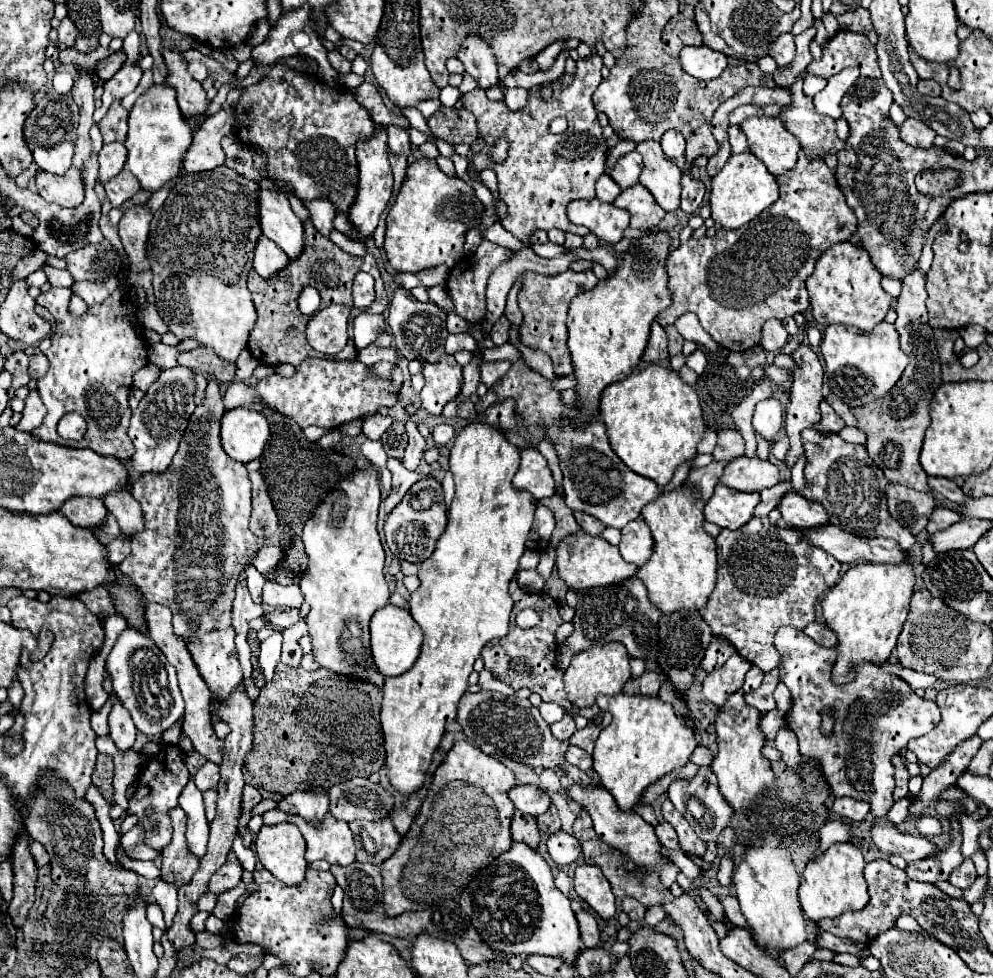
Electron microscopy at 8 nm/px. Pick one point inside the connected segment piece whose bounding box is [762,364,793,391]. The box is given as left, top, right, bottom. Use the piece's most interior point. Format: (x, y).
(780, 377)

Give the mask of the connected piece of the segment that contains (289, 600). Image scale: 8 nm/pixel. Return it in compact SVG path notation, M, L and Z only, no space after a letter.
M267 582L263 588L263 602L273 608L301 608L303 592L299 584L281 586L275 582Z

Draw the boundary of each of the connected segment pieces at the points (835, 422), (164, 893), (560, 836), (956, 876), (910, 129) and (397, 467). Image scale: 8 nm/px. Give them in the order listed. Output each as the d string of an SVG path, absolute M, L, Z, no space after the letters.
M823 400L821 404L819 404L819 410L821 410L821 420L813 426L815 430L823 430L823 432L839 432L841 428L845 428L845 422L831 410L831 406Z
M159 880L153 888L153 896L159 902L163 914L165 914L165 924L171 926L173 918L177 914L177 888L173 884L167 884L163 880Z
M559 830L559 832L549 836L547 852L555 860L557 866L567 866L567 864L573 864L579 858L581 844L579 844L579 840L575 836Z
M965 858L965 860L963 860L963 864L961 864L957 870L953 870L953 872L951 872L949 882L951 882L953 886L957 886L957 888L965 890L967 886L971 886L971 882L975 880L975 876L977 876L977 872L975 872L973 862Z
M907 118L899 126L899 134L901 134L903 142L907 142L909 146L915 146L915 148L931 148L933 138L935 138L935 132L927 124L923 124L915 118Z
M393 458L387 460L387 468L389 468L391 474L393 474L393 488L391 488L389 496L385 498L385 508L387 508L387 512L393 510L393 508L401 502L401 498L405 496L405 492L409 490L409 486L413 486L417 480L423 480L423 478L435 478L433 474L409 472L409 470L405 470L405 468L401 466L399 460L393 460Z

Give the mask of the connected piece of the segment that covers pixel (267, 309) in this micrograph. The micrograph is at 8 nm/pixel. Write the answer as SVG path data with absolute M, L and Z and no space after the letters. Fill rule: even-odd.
M309 220L303 222L303 230L305 230L303 254L295 260L289 260L287 270L283 270L283 276L279 274L275 278L265 280L255 270L251 270L247 276L247 288L253 294L253 302L255 302L257 316L259 316L249 334L247 348L259 362L265 362L269 366L283 364L283 362L299 366L299 362L303 362L309 356L321 356L305 340L305 326L309 322L309 316L303 316L297 308L297 298L299 298L299 290L303 290L303 284L317 288L321 296L321 306L329 306L329 304L353 306L353 296L351 296L353 278L357 272L367 272L375 278L375 292L377 292L375 302L371 306L381 306L381 312L385 312L387 308L387 294L383 288L383 280L379 276L377 264L371 254L351 256L343 252L327 236L321 236ZM289 330L295 330L295 332L289 334Z

